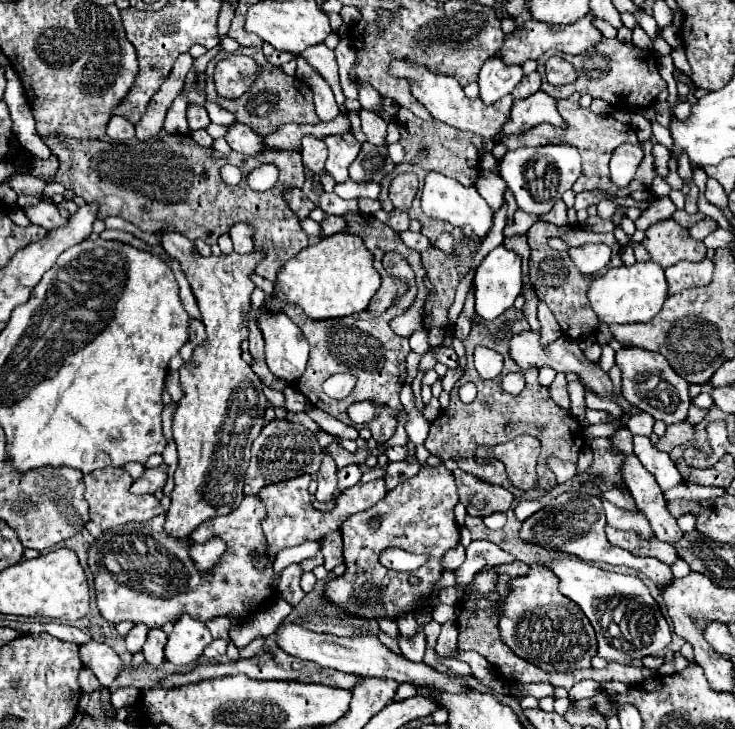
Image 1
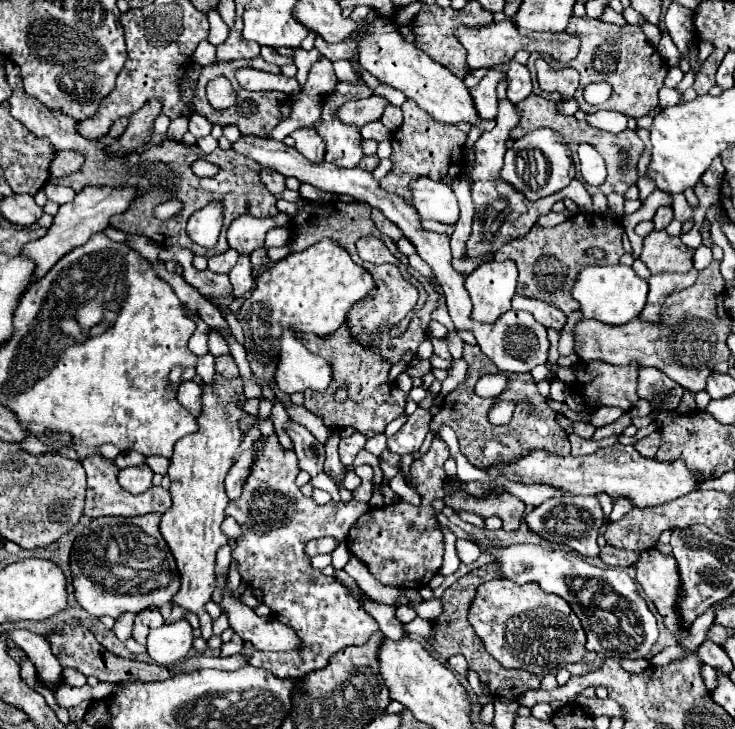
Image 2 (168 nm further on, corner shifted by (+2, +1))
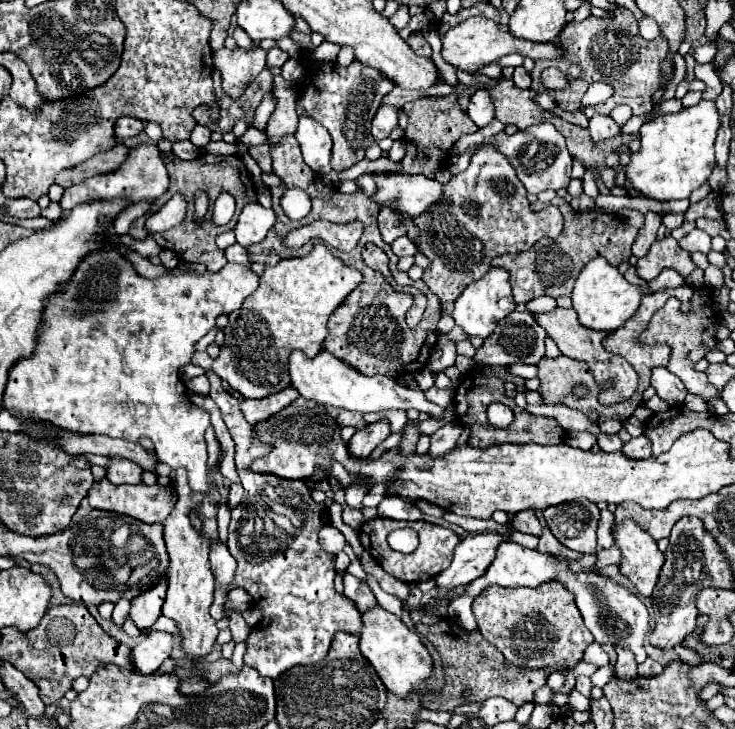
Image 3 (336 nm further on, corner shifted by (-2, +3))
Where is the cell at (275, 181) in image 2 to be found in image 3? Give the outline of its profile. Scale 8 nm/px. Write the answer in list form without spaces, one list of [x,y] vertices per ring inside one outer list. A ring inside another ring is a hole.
[[[268,142],[260,144],[260,146],[250,146],[248,154],[256,160],[256,164],[262,168],[262,172],[272,172],[272,160],[270,160],[270,152],[268,152]]]

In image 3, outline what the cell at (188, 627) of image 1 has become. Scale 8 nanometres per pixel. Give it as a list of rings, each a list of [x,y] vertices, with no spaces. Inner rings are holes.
[[[152,632],[140,644],[130,650],[130,662],[134,672],[142,676],[154,674],[160,664],[170,656],[174,646],[174,638],[166,632]]]

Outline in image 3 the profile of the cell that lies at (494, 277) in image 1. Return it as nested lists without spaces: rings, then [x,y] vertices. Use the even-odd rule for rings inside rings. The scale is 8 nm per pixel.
[[[490,268],[488,274],[484,274],[476,282],[468,284],[466,290],[458,296],[458,300],[454,302],[452,318],[466,332],[468,338],[480,336],[480,338],[486,340],[492,334],[492,330],[496,328],[496,322],[500,322],[502,318],[506,318],[514,308],[516,308],[516,302],[512,300],[512,288],[508,284],[506,270],[502,270],[502,268]]]

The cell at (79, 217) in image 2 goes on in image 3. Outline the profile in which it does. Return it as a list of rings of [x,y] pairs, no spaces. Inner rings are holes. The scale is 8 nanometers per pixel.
[[[138,144],[136,148],[130,148],[130,154],[124,160],[124,164],[118,166],[108,176],[106,174],[94,176],[94,178],[88,178],[88,180],[68,188],[62,196],[62,200],[60,200],[60,206],[62,206],[62,210],[70,210],[70,208],[74,208],[76,204],[82,204],[82,202],[110,200],[110,198],[116,198],[116,196],[126,196],[130,202],[136,204],[144,198],[162,196],[168,190],[168,184],[170,184],[168,170],[166,170],[166,164],[162,160],[162,154],[160,154],[158,146],[156,144]]]

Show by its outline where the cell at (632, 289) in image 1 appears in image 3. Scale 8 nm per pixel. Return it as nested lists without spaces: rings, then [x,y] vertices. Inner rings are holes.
[[[594,258],[584,266],[580,276],[576,278],[574,292],[572,292],[572,308],[578,314],[578,322],[590,330],[600,332],[612,332],[620,328],[632,314],[638,310],[642,296],[648,292],[648,288],[636,288],[632,286],[616,266],[610,266],[604,258]]]

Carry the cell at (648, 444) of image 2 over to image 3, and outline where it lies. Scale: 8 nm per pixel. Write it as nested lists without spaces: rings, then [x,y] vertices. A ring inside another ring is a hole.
[[[638,436],[638,438],[632,438],[630,442],[626,442],[620,452],[626,454],[626,458],[644,460],[644,458],[652,456],[652,444],[650,444],[650,440],[646,436]]]

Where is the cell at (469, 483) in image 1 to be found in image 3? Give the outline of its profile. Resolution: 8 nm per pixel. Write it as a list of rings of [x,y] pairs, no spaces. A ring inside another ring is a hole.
[[[522,510],[520,514],[514,514],[512,522],[514,522],[514,528],[518,532],[532,534],[532,536],[540,536],[542,534],[542,526],[540,526],[540,520],[534,514],[534,510]]]

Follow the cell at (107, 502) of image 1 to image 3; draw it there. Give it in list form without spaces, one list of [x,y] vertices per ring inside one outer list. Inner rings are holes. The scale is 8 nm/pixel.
[[[106,478],[102,482],[94,482],[94,486],[88,492],[88,500],[92,508],[98,510],[110,510],[116,514],[126,514],[130,518],[136,518],[146,524],[164,524],[168,514],[172,512],[176,504],[176,490],[172,486],[148,486],[144,482],[140,484],[110,484]]]

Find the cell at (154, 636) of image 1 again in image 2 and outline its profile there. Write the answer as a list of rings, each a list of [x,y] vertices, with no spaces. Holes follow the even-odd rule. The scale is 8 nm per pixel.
[[[148,608],[144,612],[138,612],[136,614],[136,622],[134,622],[134,632],[132,632],[132,638],[138,642],[138,644],[146,644],[146,636],[150,630],[154,628],[160,628],[164,624],[164,618],[162,614],[156,610],[156,608]]]

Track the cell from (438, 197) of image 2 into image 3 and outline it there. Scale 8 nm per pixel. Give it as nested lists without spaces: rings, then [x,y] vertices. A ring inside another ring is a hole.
[[[390,172],[390,174],[374,174],[374,178],[376,178],[376,194],[372,196],[372,200],[378,206],[396,208],[400,214],[408,218],[422,214],[442,196],[442,184],[422,174],[408,176]]]

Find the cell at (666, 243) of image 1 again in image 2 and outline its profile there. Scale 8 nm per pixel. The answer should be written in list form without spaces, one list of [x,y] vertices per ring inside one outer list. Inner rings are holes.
[[[652,230],[642,244],[642,254],[640,260],[648,266],[652,274],[658,272],[688,272],[694,268],[694,248],[688,248],[678,236],[670,236],[666,230]]]

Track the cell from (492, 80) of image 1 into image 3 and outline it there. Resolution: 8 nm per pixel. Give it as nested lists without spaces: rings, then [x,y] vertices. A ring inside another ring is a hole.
[[[478,90],[470,98],[470,104],[468,104],[468,110],[466,112],[468,112],[468,116],[472,118],[472,122],[478,128],[488,126],[494,120],[494,104],[492,104],[490,94],[486,90]]]

